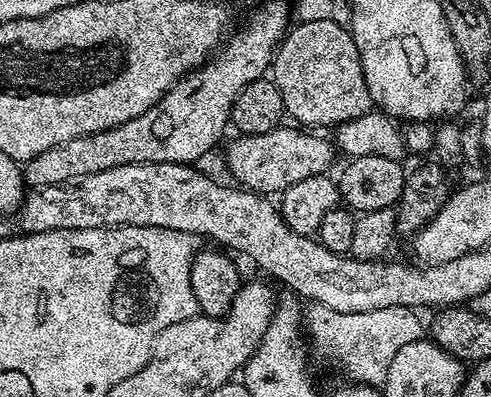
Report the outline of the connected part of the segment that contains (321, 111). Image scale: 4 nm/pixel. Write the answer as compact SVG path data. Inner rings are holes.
M332 20L297 22L276 50L270 78L282 93L285 112L308 129L335 129L346 121L362 117L374 107L362 69L360 50L351 30Z

